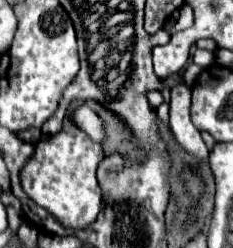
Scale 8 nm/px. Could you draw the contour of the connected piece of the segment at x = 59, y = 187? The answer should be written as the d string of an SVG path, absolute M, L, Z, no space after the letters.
M69 121L55 135L41 139L35 145L35 153L21 171L21 183L25 193L43 209L47 209L67 229L87 229L103 208L103 196L95 171L105 157L99 143L91 141L81 129Z

